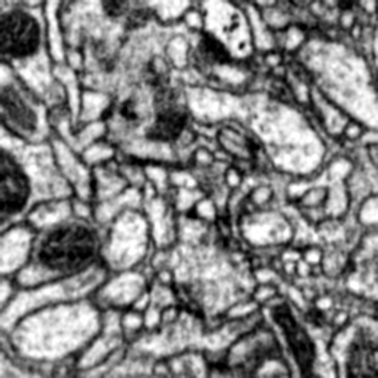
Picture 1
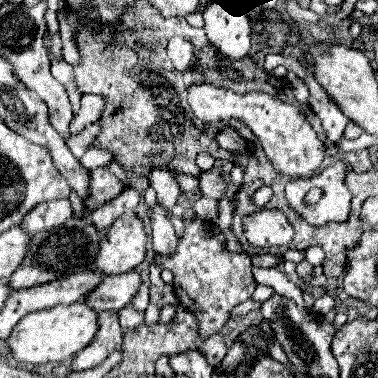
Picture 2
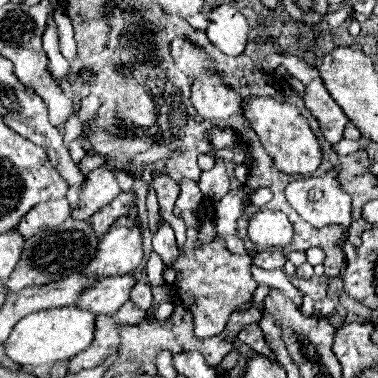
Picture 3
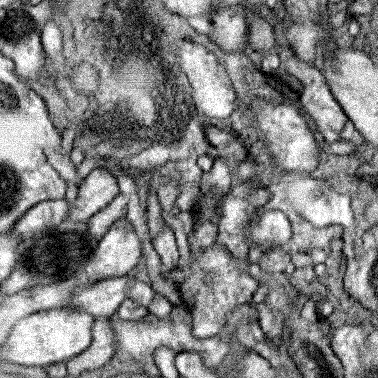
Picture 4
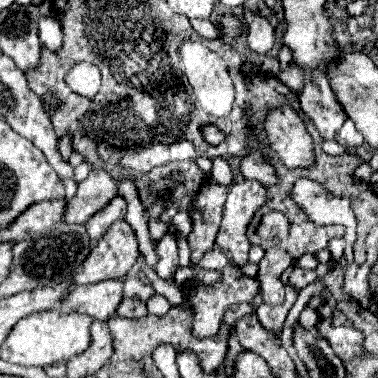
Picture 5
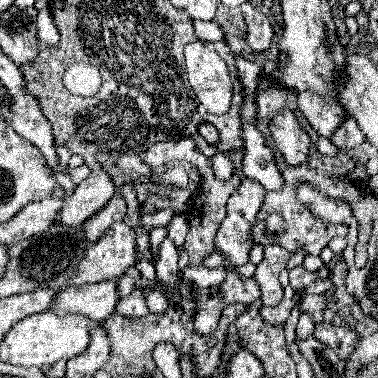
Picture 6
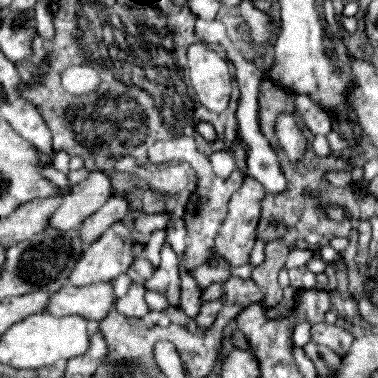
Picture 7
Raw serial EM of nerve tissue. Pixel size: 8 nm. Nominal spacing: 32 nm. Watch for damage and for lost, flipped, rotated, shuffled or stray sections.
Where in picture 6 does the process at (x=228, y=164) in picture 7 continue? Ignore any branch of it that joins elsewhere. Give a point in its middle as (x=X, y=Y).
(x=223, y=166)

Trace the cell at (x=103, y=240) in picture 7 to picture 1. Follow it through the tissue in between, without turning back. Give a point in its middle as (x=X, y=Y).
(x=128, y=242)

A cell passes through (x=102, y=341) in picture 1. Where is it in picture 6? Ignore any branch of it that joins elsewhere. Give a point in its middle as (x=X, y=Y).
(x=80, y=369)

